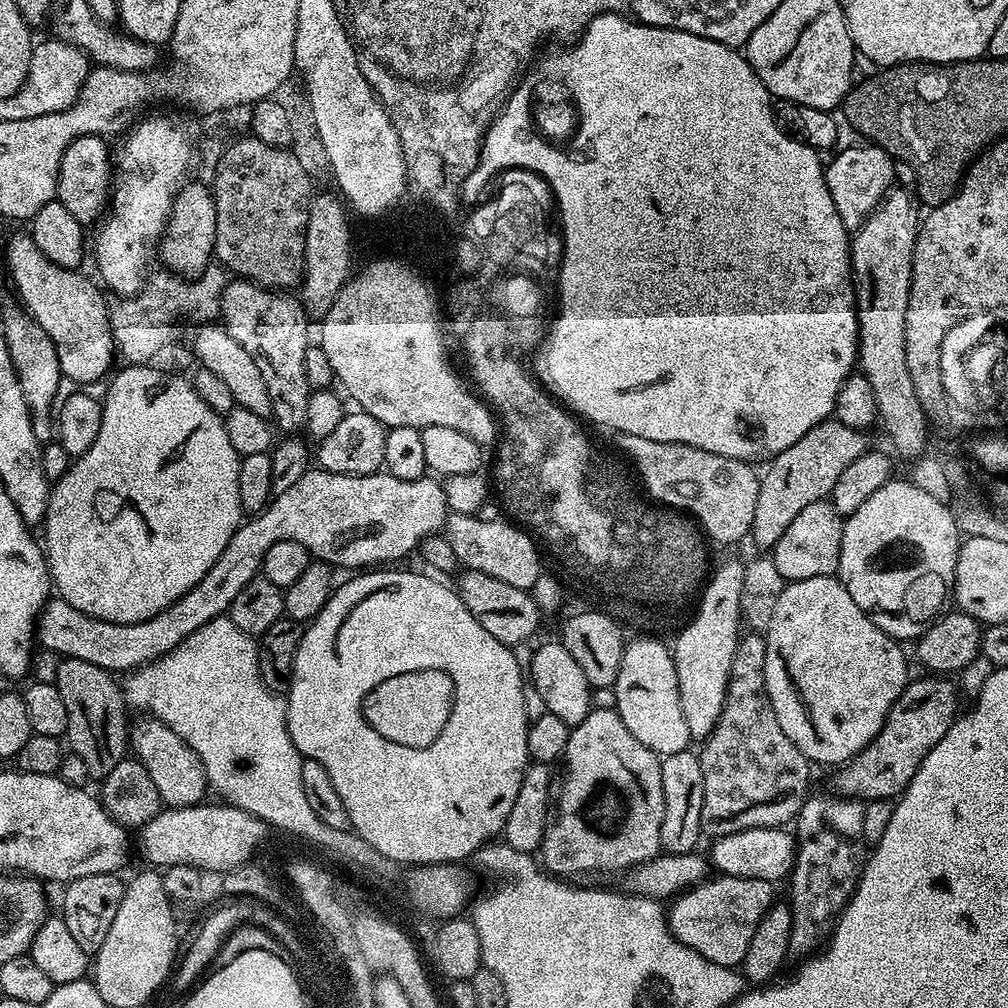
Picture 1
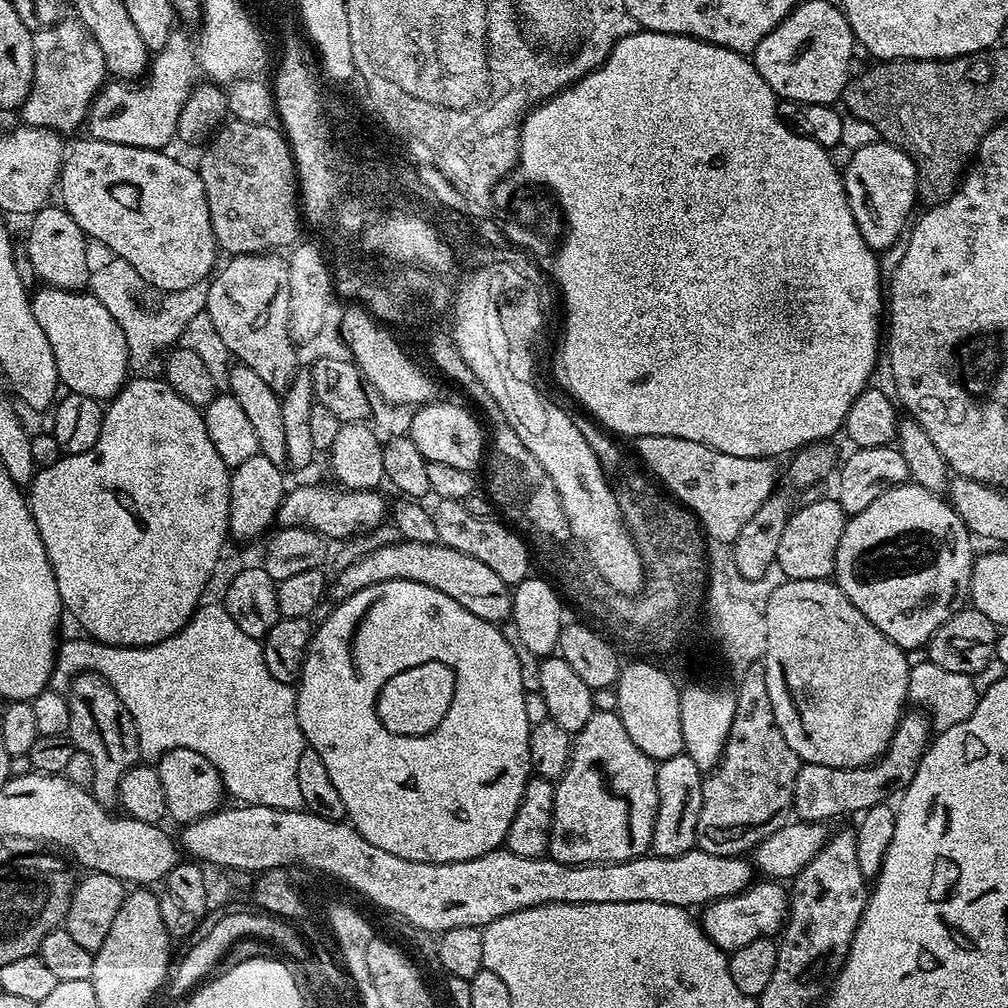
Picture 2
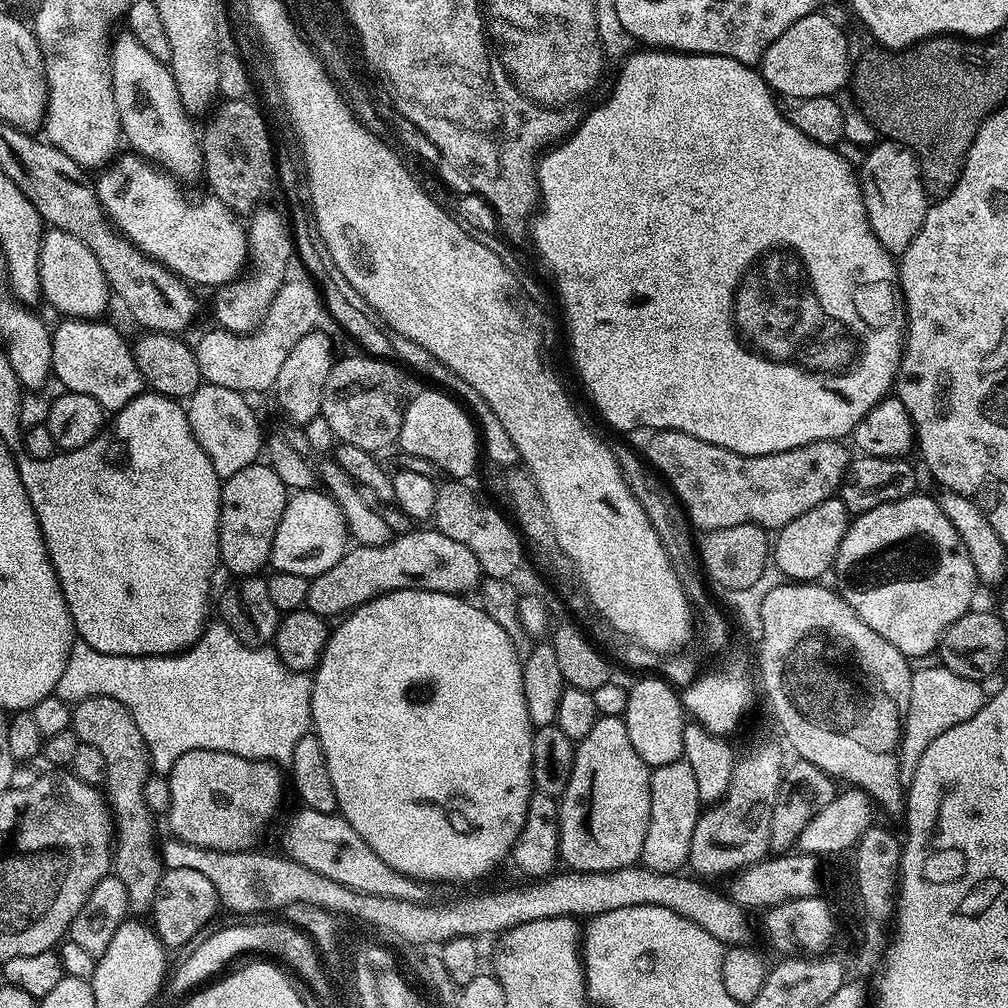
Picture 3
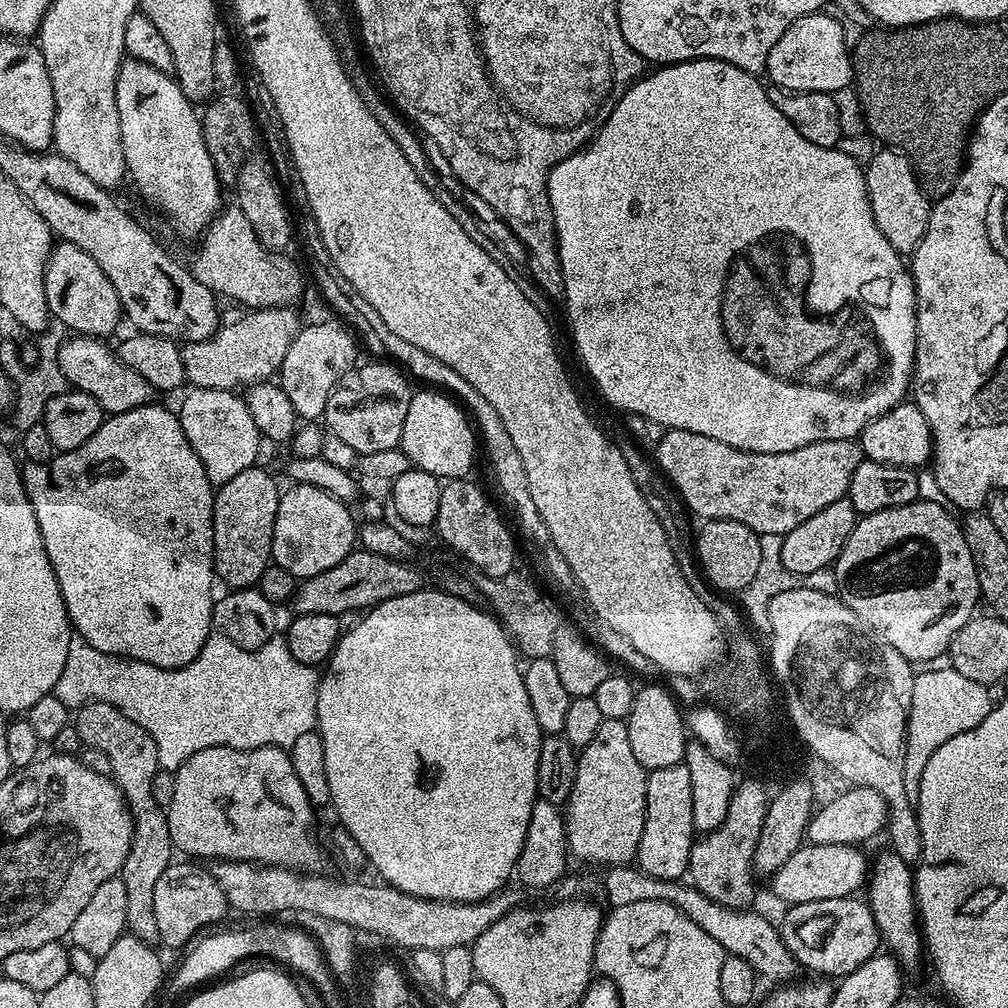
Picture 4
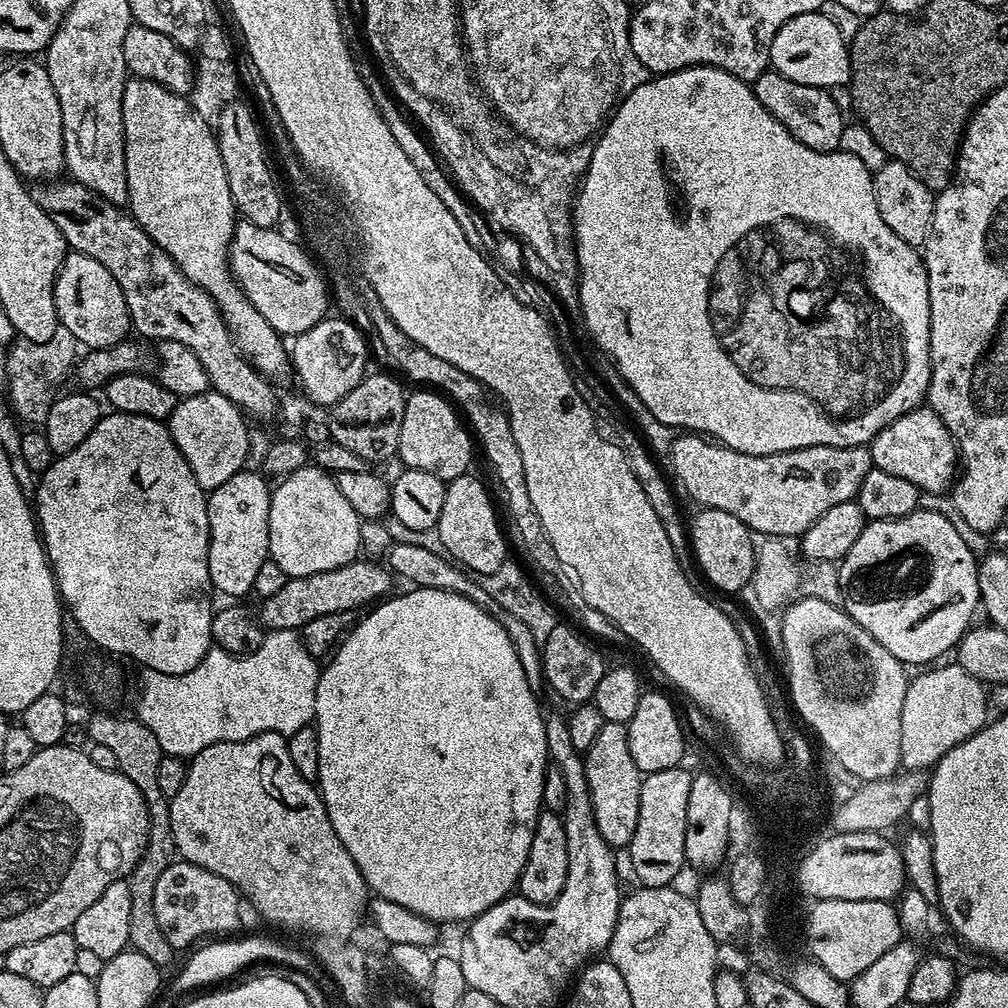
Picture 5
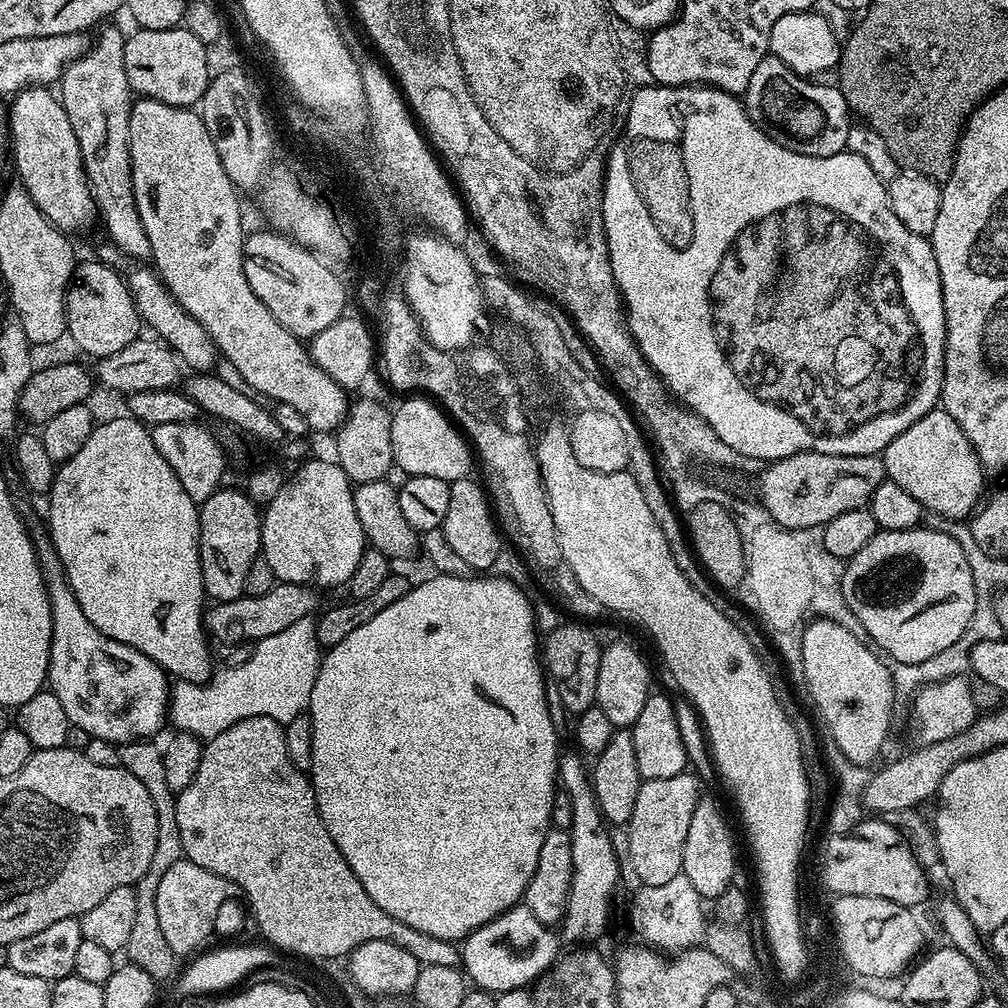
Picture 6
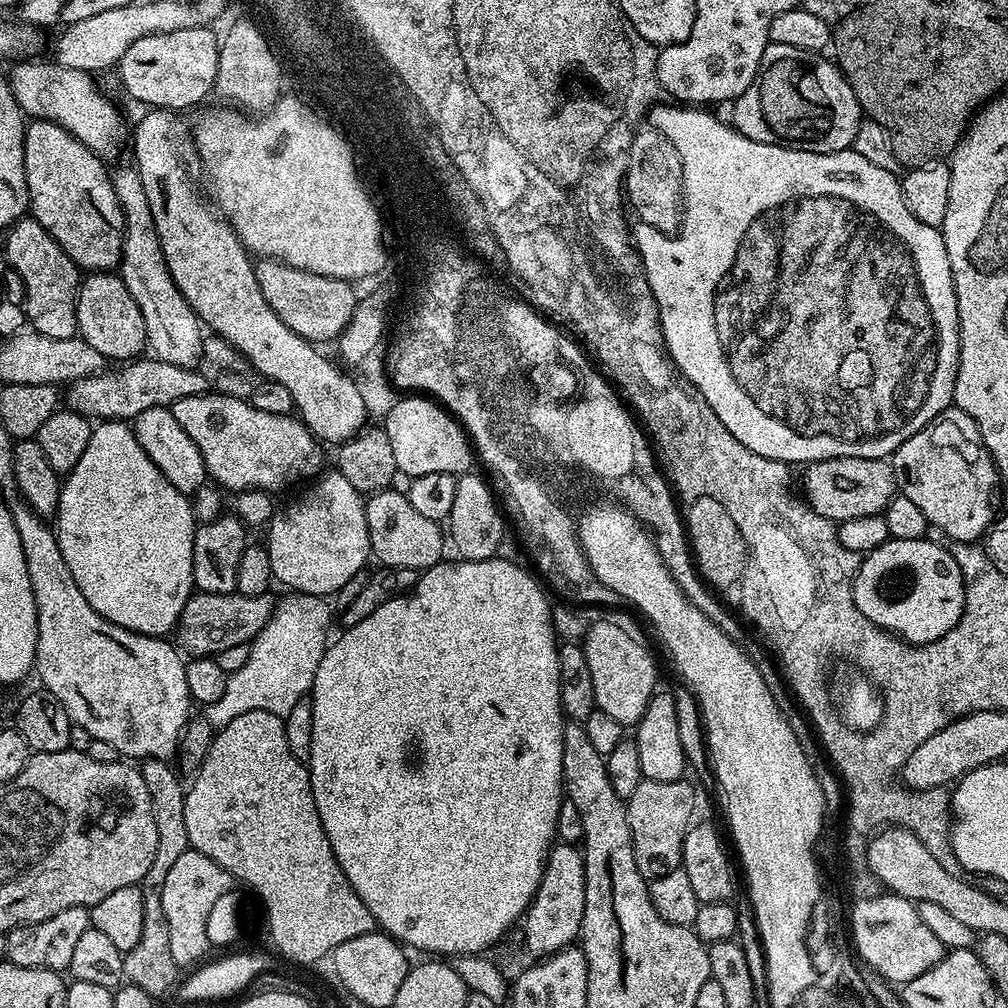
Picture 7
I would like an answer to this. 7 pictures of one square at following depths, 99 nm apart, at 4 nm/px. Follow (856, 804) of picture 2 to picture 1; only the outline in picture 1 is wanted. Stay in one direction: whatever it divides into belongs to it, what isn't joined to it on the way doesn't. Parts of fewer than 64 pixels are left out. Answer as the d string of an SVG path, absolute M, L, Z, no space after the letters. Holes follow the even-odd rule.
M924 674L921 680L909 679L902 694L892 703L890 714L882 730L873 740L839 769L835 791L839 795L855 798L861 802L892 800L910 786L918 766L942 742L946 730L958 719L956 712L956 688L951 679L940 674Z

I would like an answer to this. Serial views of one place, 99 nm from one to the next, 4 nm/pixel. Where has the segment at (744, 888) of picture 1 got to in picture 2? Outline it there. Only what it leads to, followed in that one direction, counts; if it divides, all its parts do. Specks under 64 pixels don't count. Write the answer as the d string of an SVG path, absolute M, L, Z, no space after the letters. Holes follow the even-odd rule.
M754 882L746 890L730 898L713 900L703 909L702 927L708 937L722 949L731 954L755 940L772 938L783 929L788 919L788 896L786 888L780 882Z

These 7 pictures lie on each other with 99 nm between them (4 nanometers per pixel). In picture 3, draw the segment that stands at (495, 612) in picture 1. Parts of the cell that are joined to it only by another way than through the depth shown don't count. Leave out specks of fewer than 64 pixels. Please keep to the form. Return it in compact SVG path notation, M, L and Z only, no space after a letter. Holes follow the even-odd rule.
M435 527L417 528L393 535L384 545L349 547L334 566L312 577L306 607L325 618L340 618L366 602L398 590L441 592L461 598L467 597L467 592L475 593L481 587L482 573L474 553L462 546L462 542L446 538L446 534L437 532Z

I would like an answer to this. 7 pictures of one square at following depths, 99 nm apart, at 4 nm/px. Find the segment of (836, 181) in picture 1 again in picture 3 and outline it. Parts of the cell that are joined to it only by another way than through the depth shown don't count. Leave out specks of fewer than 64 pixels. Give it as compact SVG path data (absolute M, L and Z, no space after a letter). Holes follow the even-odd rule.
M881 139L880 144L870 147L864 153L864 160L858 167L858 179L862 190L862 202L866 206L866 218L870 222L870 230L874 230L876 243L887 252L899 254L914 242L914 234L922 230L922 222L930 207L930 197L924 190L924 179L920 176L920 162L906 145L896 140Z

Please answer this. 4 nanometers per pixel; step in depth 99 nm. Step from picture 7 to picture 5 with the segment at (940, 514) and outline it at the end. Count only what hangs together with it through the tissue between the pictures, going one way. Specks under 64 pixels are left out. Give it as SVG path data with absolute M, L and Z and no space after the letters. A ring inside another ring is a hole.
M921 406L890 422L871 442L872 463L889 474L914 482L921 493L944 494L951 489L958 472L958 449L950 430L932 408Z

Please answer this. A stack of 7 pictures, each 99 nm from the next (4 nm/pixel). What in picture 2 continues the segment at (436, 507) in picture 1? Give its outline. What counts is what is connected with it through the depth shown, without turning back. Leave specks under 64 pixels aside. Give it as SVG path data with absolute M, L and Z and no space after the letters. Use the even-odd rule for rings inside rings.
M304 484L301 488L285 491L284 501L276 515L280 528L306 527L321 537L344 540L356 536L363 528L376 528L386 518L386 504L379 491L349 491L343 487L327 488L324 484ZM329 536L329 537L328 537Z

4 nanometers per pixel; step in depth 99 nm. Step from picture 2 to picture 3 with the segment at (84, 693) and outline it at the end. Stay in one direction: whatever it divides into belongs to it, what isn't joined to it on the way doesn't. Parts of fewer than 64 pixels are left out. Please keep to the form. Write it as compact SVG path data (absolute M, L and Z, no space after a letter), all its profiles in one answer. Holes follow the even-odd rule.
M87 696L72 709L71 731L80 743L96 747L106 762L102 792L114 825L114 875L126 886L129 909L136 914L147 913L166 869L155 844L154 813L143 796L144 784L150 777L150 761L142 730L138 730L138 722L130 718L130 710L122 702L109 696Z

